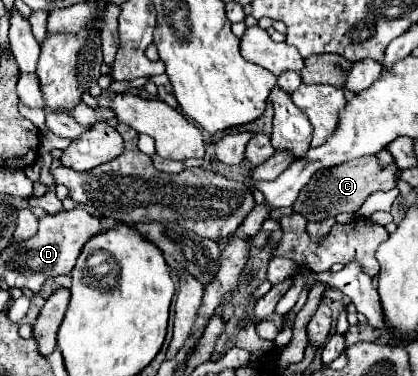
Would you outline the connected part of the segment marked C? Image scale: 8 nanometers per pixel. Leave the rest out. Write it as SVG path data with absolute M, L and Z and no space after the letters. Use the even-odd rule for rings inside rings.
M377 155L361 157L357 161L349 161L333 169L323 169L321 173L315 173L311 181L301 189L297 201L293 203L293 211L303 215L307 221L321 221L325 217L335 217L337 213L355 213L371 193L393 189L397 185L395 173L397 165L393 163L381 169Z

